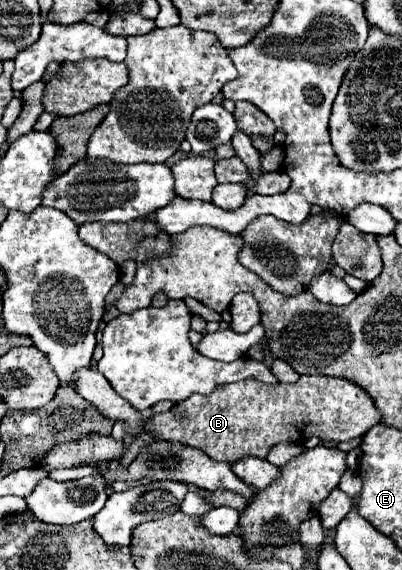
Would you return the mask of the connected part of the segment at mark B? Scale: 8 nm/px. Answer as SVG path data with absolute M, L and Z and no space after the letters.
M301 376L295 384L263 384L247 378L219 386L211 396L193 394L169 412L153 414L149 428L161 440L193 446L213 460L233 464L245 456L265 458L279 442L299 442L299 428L301 442L319 436L339 444L363 436L379 422L375 402L355 382L333 376Z

